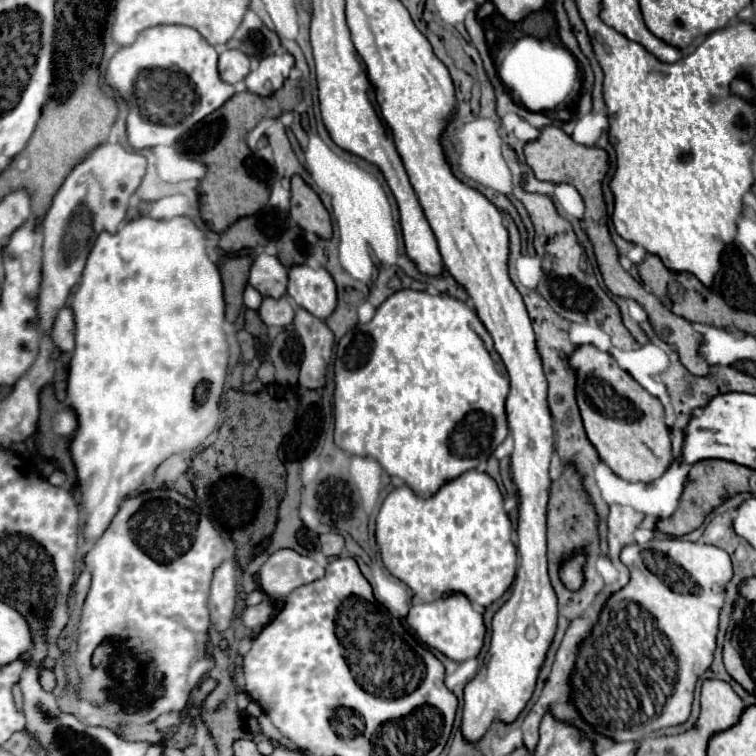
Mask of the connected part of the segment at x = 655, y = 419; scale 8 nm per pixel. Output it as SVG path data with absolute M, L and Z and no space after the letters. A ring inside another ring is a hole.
M580 345L570 357L570 365L578 371L576 399L584 429L600 459L626 481L652 483L660 479L674 459L662 403L620 369L610 353L594 345Z

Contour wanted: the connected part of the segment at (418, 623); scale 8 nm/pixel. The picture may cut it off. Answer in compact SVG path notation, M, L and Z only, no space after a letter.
M448 593L432 603L418 603L408 613L408 623L420 635L424 643L438 649L452 661L466 661L470 657L478 657L484 647L486 625L482 613L472 609L472 603L462 593Z

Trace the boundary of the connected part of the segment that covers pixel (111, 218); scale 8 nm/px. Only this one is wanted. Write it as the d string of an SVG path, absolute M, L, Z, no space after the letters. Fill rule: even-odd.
M102 143L94 147L64 179L44 215L44 261L42 261L42 291L38 295L40 329L50 333L56 311L64 305L70 289L78 283L86 257L102 231L116 233L124 221L130 195L138 189L146 173L146 159L134 155L120 143Z

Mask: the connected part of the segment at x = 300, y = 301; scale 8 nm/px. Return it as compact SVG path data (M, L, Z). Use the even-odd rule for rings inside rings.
M296 265L290 269L288 277L290 277L288 279L288 295L292 297L292 301L296 305L304 307L308 313L312 313L318 319L328 319L334 313L334 309L336 309L336 285L324 267L312 269L308 265Z

